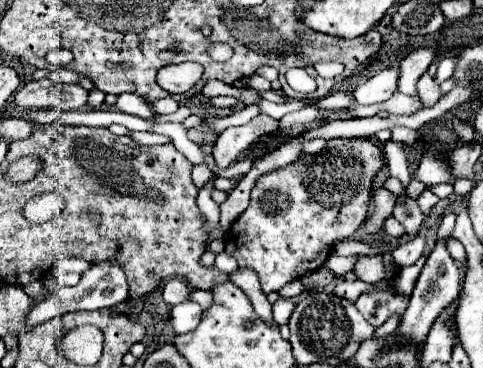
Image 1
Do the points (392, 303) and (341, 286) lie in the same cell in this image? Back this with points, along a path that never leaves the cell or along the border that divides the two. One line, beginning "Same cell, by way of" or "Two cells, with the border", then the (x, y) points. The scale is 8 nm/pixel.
Two cells, with the border (355, 303), (362, 295), (365, 295), (366, 293), (375, 290), (375, 288), (378, 287), (378, 285)

